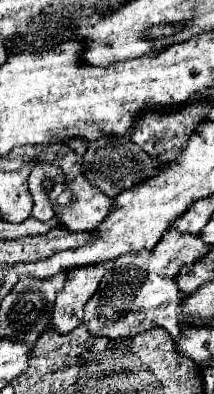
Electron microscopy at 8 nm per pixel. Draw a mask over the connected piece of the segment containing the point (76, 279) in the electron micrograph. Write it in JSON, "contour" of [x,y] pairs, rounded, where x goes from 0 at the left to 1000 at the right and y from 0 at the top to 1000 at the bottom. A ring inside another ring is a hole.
{"contour":[[[421,673],[421,683],[346,683],[318,693],[299,734],[271,744],[243,794],[243,835],[271,845],[318,845],[383,820],[393,774],[449,744],[495,673]]]}

